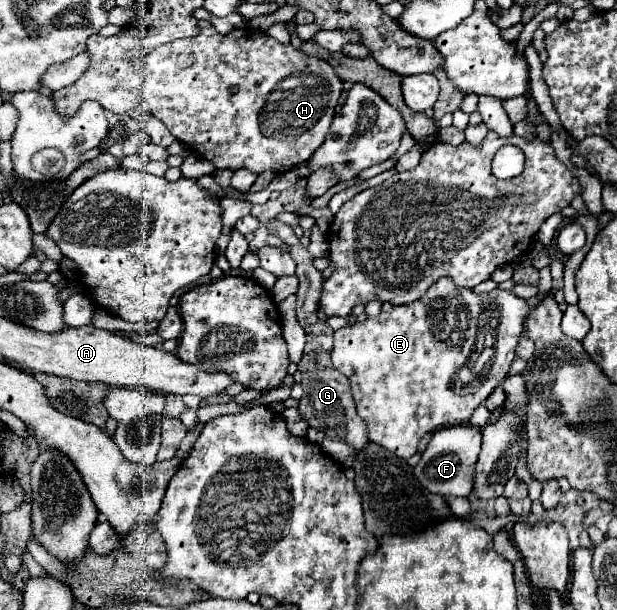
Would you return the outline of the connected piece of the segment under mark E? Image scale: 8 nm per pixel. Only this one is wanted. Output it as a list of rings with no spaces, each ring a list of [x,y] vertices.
[[[444,278],[436,280],[414,304],[394,306],[392,310],[404,310],[404,314],[380,312],[376,318],[366,318],[364,322],[336,330],[332,362],[350,380],[358,416],[368,428],[368,440],[408,460],[416,454],[424,434],[446,424],[464,424],[508,376],[530,306],[510,290],[474,294],[474,290],[456,288],[454,282]]]

